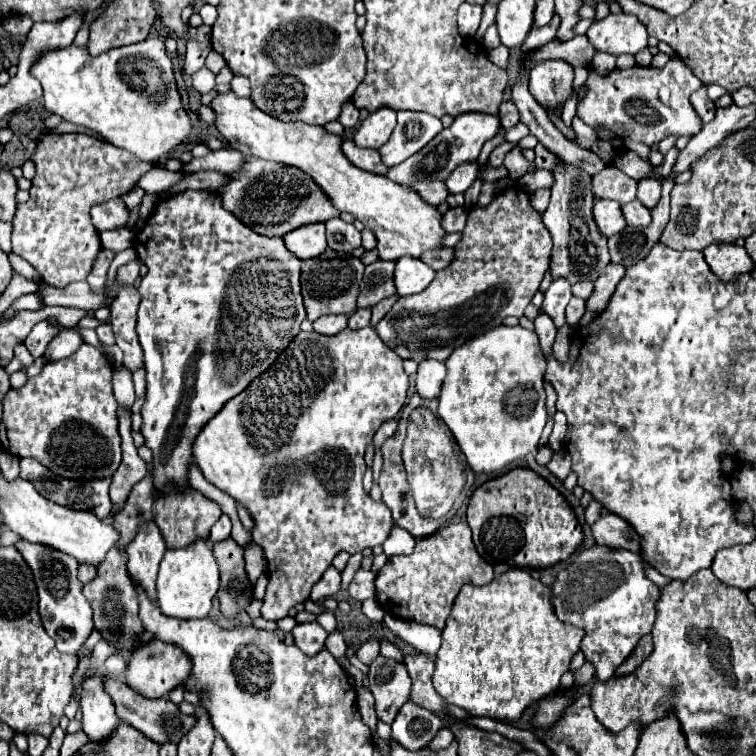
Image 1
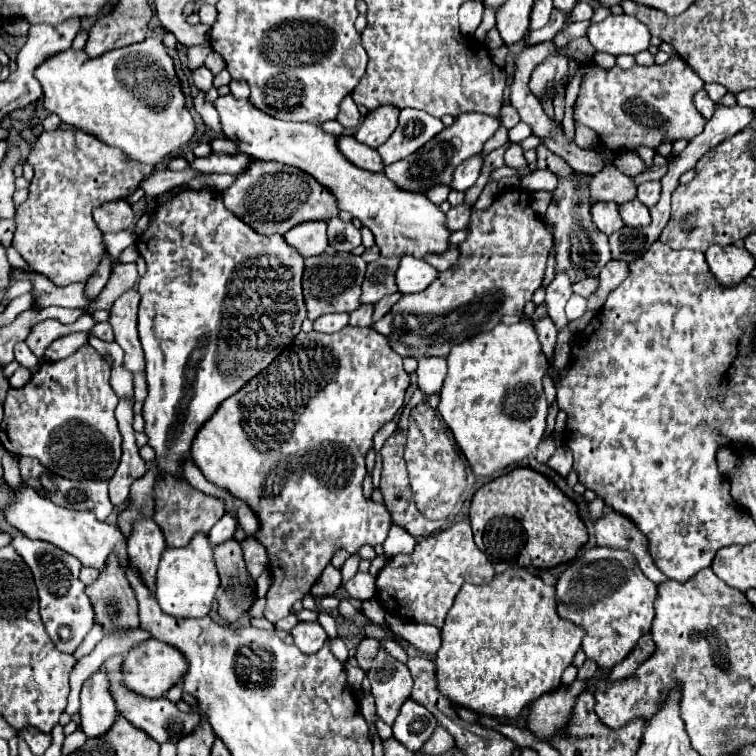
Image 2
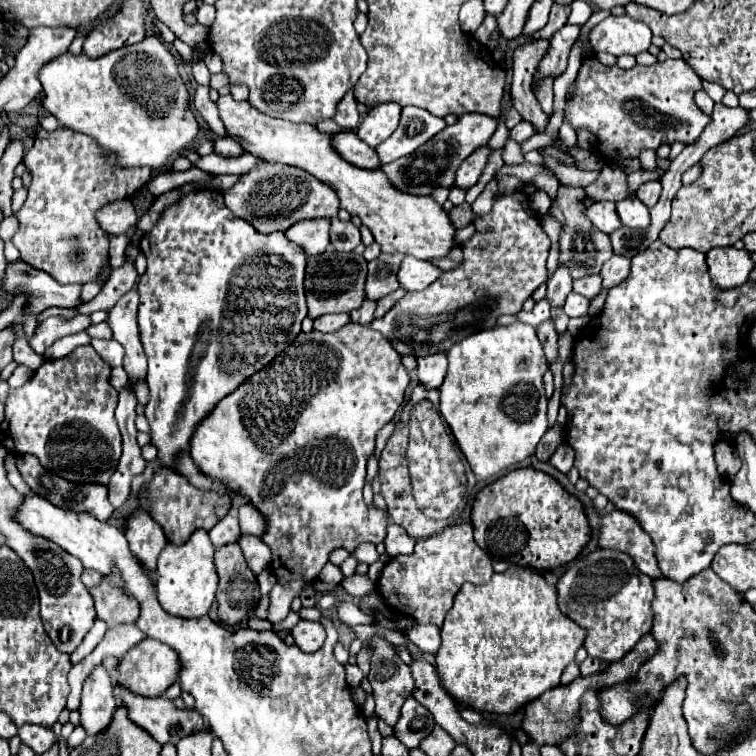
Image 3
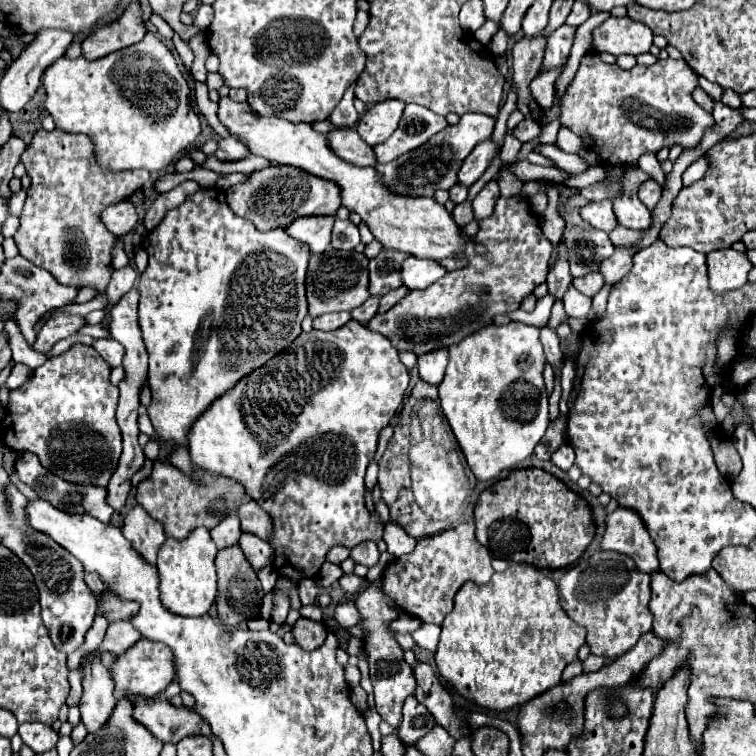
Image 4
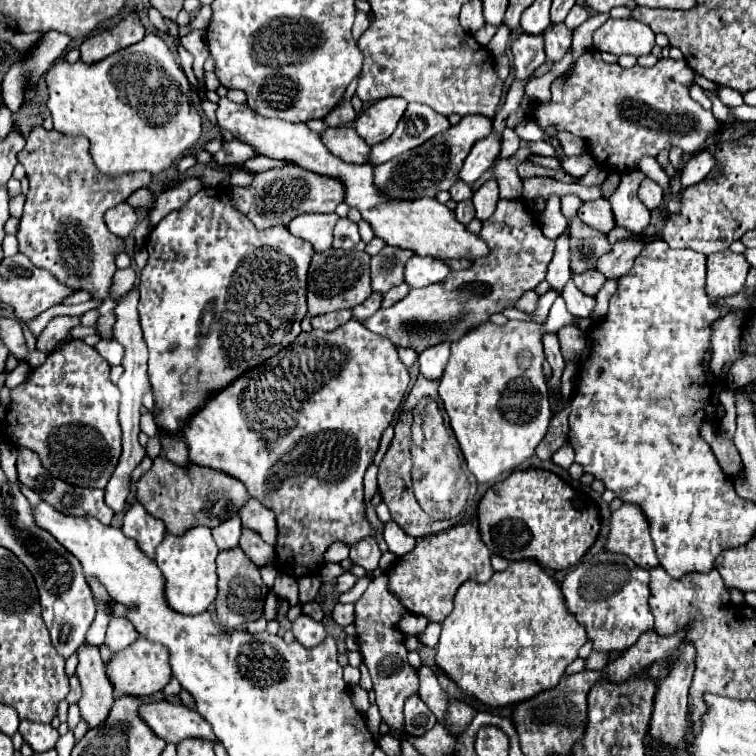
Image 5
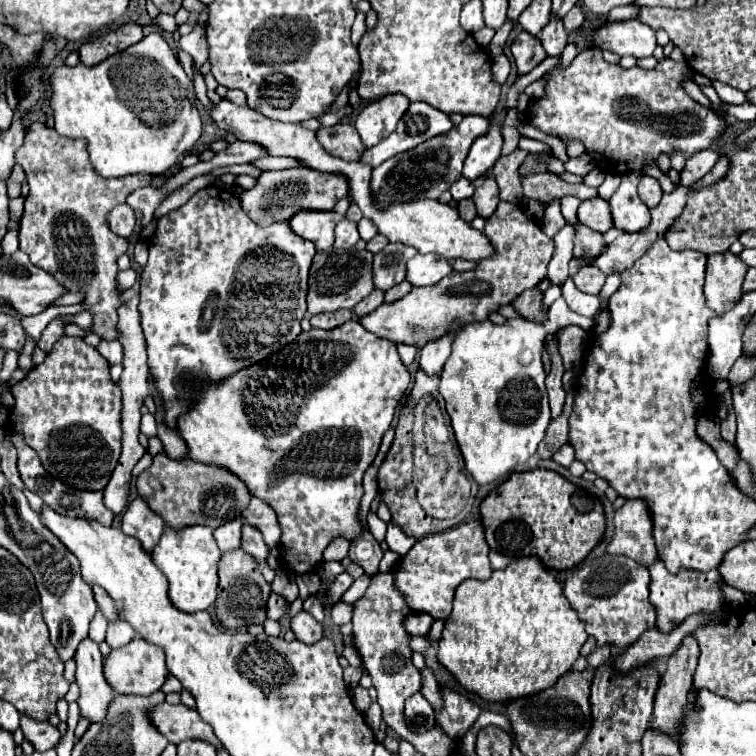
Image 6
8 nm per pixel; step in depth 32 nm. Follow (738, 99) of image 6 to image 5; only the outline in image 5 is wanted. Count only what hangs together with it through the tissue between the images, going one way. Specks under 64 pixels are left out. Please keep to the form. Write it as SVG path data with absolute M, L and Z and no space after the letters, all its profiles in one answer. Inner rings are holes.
M716 84L716 88L718 88L718 98L720 98L726 106L740 106L740 104L744 104L744 96L742 96L740 92L736 92L736 90L732 90L732 88L718 86L718 84Z

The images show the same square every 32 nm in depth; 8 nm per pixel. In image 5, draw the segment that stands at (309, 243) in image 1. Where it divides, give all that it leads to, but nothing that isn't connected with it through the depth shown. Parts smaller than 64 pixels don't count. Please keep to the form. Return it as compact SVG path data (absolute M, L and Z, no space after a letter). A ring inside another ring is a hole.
M304 214L296 216L288 224L288 230L294 236L310 242L316 252L324 252L332 246L332 230L338 218L338 214Z

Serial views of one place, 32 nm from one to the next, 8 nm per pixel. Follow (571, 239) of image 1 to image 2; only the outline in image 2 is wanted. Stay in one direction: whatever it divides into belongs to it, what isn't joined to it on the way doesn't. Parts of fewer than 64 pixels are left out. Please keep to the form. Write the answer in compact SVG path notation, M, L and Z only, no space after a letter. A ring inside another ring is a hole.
M560 182L552 204L548 206L546 220L554 226L554 242L556 242L556 270L568 272L570 280L582 280L586 276L598 276L602 266L612 258L608 248L608 236L600 232L590 220L590 194L588 184L584 182Z

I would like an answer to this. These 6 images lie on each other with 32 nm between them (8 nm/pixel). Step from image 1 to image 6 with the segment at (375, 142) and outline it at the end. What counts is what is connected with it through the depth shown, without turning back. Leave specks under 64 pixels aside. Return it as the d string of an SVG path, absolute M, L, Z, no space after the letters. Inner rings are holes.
M388 94L378 100L372 100L362 108L356 118L356 130L366 148L376 146L380 140L390 136L396 130L396 124L408 110L410 100L400 94Z

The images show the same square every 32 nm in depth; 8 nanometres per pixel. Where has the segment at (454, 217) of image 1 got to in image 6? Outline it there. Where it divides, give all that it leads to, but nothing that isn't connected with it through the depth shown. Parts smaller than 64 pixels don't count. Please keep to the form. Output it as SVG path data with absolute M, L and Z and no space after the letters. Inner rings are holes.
M464 198L464 200L460 200L458 202L458 210L460 210L460 216L466 220L466 222L470 222L470 220L474 220L476 218L476 204L474 204L474 200L472 198Z

